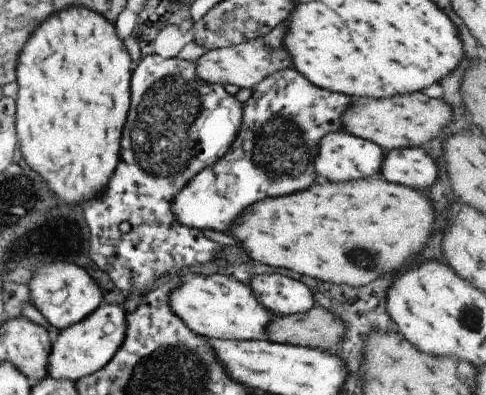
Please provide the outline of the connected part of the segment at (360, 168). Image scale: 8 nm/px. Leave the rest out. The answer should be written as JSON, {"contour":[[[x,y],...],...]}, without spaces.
{"contour":[[[338,130],[330,132],[320,140],[317,147],[318,156],[314,162],[314,168],[320,176],[332,180],[332,182],[348,182],[348,180],[358,180],[358,178],[368,178],[376,170],[382,168],[386,150],[378,146],[375,142],[362,137]]]}

